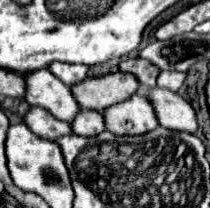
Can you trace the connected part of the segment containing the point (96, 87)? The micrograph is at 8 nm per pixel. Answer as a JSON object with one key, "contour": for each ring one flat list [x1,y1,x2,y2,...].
{"contour":[[115,72,101,78,87,78,83,84,71,86,81,108,105,112,109,106,129,100,139,88,139,80,133,74]]}

